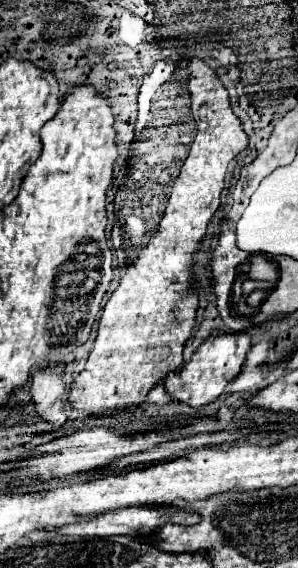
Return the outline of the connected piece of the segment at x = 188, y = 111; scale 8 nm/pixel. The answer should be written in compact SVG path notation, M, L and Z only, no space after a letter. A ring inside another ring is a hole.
M179 60L173 72L169 72L169 64L157 62L153 72L143 80L137 102L139 114L159 116L159 126L167 126L181 140L183 152L179 156L179 166L173 170L169 192L165 192L165 200L161 200L161 212L115 220L121 224L121 228L113 228L111 242L117 254L125 256L125 262L119 266L121 284L113 294L109 294L99 320L95 346L85 362L85 370L75 378L69 394L71 406L81 410L85 416L111 414L129 406L141 406L153 386L163 382L169 372L181 370L183 346L191 338L197 310L197 296L189 290L193 256L207 232L209 220L219 208L219 196L223 192L229 162L247 148L247 134L231 110L227 90L203 60Z

